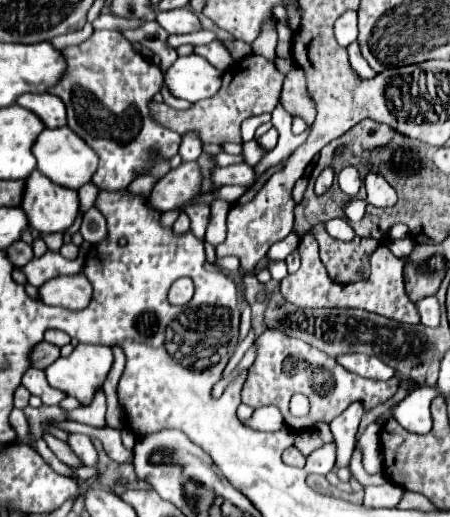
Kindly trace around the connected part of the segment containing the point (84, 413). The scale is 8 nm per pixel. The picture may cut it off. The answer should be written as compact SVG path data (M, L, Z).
M99 391L93 399L93 403L89 407L79 407L75 411L69 413L69 417L73 421L79 421L79 423L85 423L85 425L91 425L91 427L107 427L105 419L103 419L103 411L107 409L105 405L105 393Z

